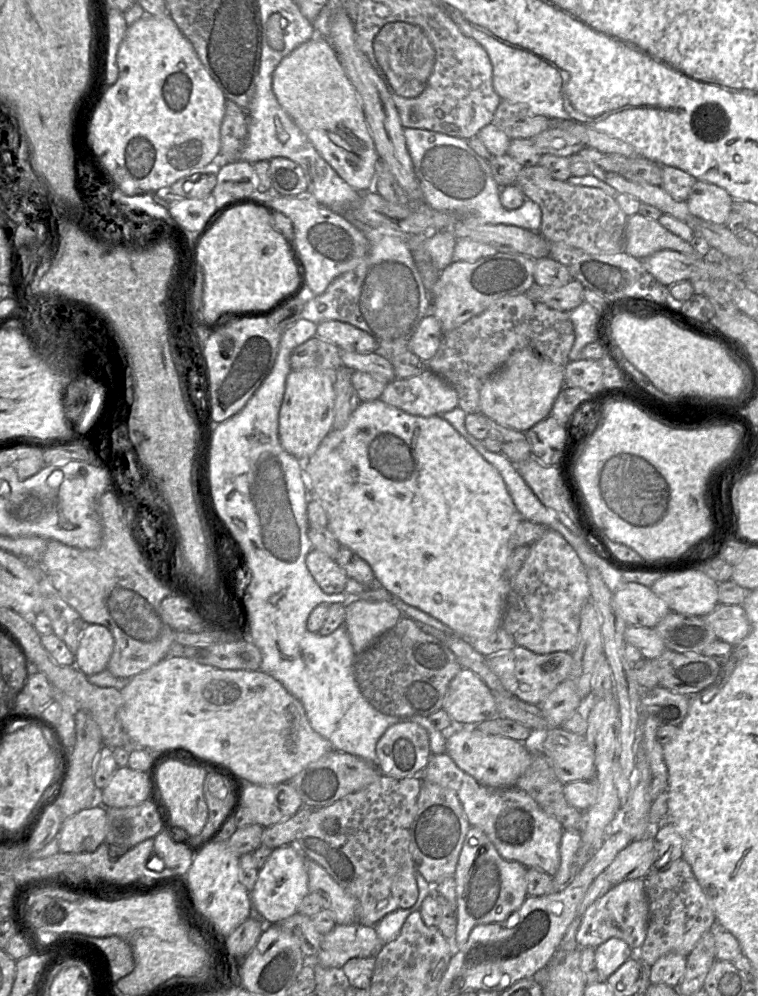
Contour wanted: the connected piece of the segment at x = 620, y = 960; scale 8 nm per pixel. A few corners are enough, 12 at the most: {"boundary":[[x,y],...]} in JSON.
{"boundary":[[618,938],[595,949],[595,965],[606,980],[636,952]]}

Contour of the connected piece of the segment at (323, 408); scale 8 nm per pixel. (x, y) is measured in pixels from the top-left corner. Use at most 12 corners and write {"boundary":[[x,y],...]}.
{"boundary":[[292,370],[282,447],[309,459],[333,429],[335,371]]}

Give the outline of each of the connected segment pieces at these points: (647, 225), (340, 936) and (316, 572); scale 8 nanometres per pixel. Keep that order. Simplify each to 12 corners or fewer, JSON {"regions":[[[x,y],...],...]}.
{"regions":[[[638,212],[623,251],[644,260],[660,250],[703,258],[688,241]],[[336,924],[308,962],[342,968],[376,957],[383,945],[374,926]],[[312,549],[306,565],[326,594],[345,592],[346,572]]]}

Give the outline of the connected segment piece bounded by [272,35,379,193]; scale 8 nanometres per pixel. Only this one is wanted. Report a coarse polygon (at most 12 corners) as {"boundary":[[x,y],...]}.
{"boundary":[[329,39],[283,58],[272,89],[348,185],[379,156]]}

